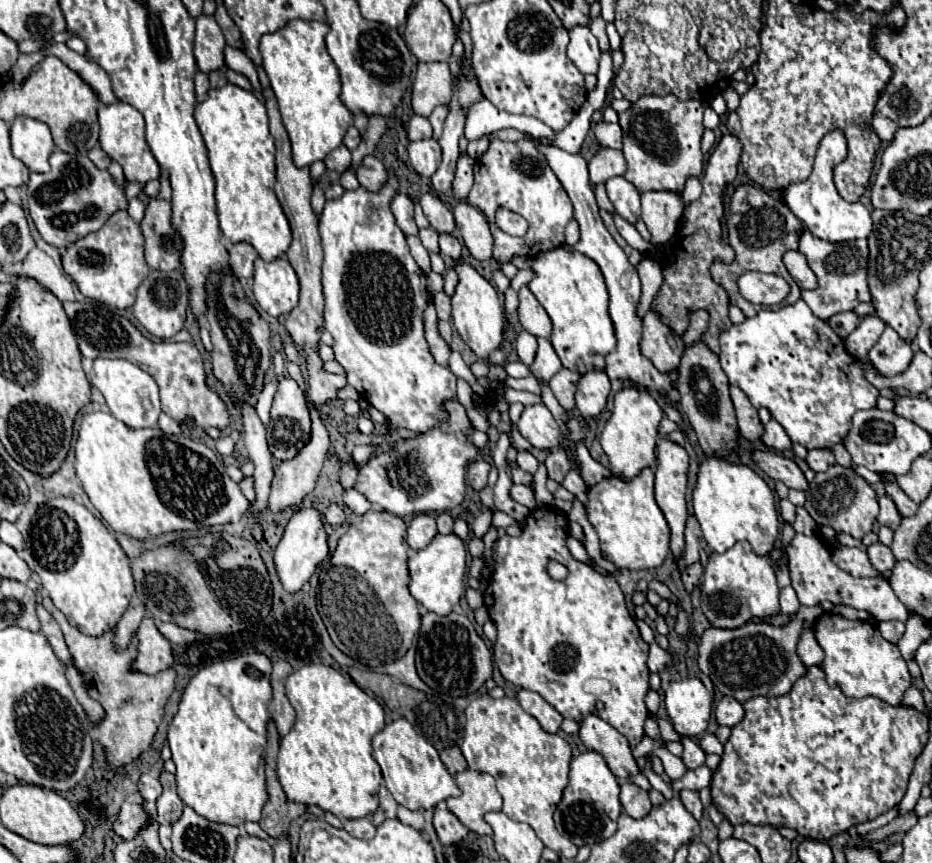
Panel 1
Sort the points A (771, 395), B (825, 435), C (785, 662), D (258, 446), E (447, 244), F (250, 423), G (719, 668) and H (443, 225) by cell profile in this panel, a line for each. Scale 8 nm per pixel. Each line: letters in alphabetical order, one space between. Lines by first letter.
A B
C G
D F
E
H

